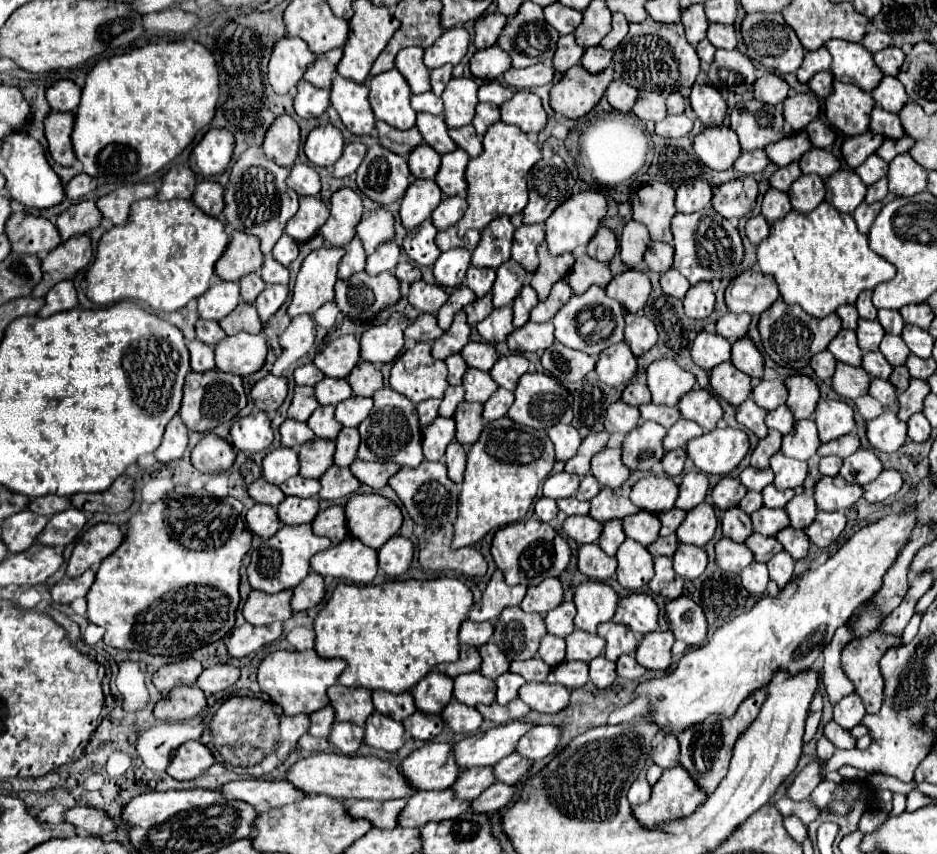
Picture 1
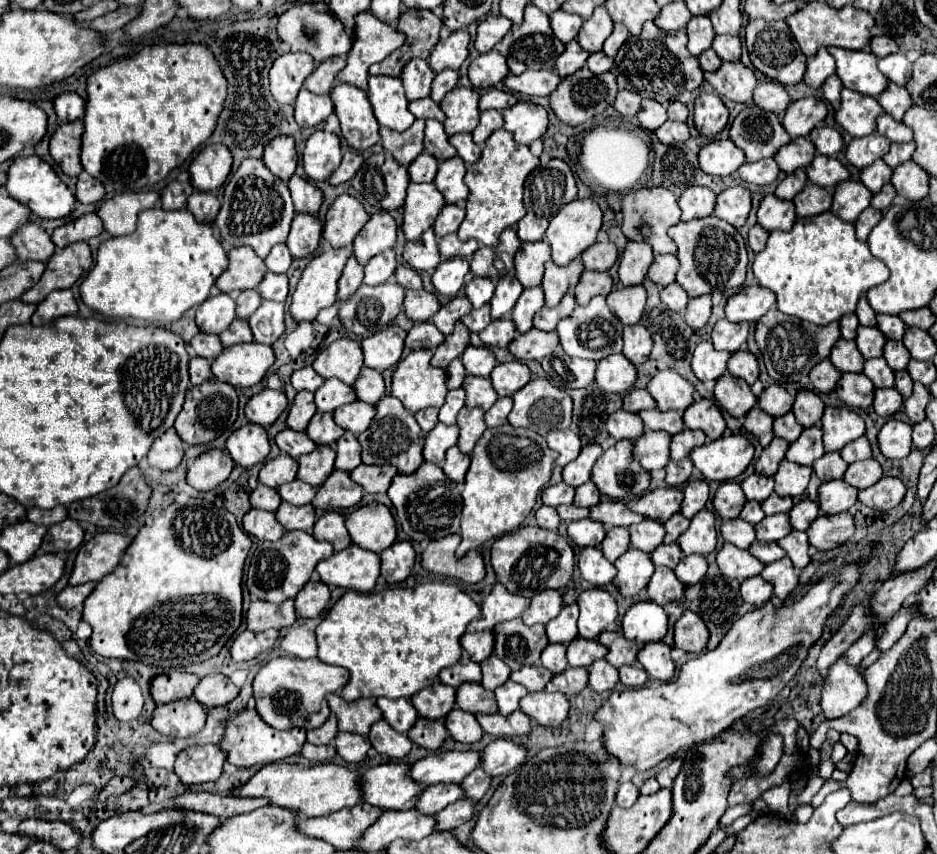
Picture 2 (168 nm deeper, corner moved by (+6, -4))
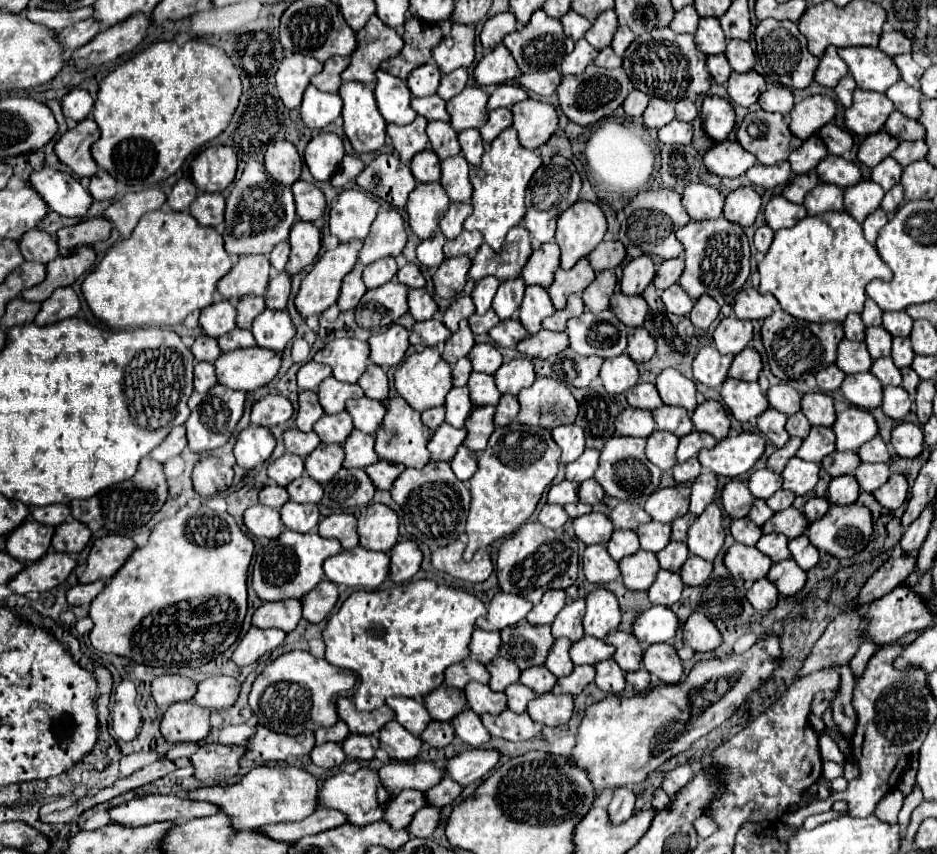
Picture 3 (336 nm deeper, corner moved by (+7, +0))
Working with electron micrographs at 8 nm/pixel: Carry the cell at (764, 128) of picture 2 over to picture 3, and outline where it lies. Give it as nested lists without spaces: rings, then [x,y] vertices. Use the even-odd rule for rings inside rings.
[[[762,109],[746,115],[736,131],[736,139],[746,151],[756,155],[762,165],[786,161],[790,145],[792,151],[802,145],[798,137],[792,137],[788,123],[780,113],[768,113]]]

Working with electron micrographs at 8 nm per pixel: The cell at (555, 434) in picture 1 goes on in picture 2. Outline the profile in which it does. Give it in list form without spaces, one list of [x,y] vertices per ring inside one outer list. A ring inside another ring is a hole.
[[[565,429],[565,431],[551,431],[547,435],[547,445],[559,453],[557,457],[557,465],[559,467],[565,467],[569,461],[573,461],[579,451],[581,451],[581,441],[579,437],[571,431],[571,429]]]

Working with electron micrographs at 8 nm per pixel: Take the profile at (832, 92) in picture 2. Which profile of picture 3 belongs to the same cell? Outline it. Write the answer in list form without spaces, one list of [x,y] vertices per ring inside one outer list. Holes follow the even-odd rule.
[[[844,77],[844,79],[840,79],[838,87],[834,89],[836,95],[838,95],[838,99],[842,101],[844,107],[850,107],[850,105],[852,105],[852,93],[854,93],[854,89],[856,89],[856,81],[854,81],[852,77]]]

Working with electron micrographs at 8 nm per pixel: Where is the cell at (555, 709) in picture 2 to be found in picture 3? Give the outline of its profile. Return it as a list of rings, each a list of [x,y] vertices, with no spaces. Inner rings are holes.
[[[544,693],[530,701],[528,713],[536,723],[548,725],[548,727],[558,727],[570,721],[572,717],[572,707],[574,699],[572,695],[554,695],[554,693]]]

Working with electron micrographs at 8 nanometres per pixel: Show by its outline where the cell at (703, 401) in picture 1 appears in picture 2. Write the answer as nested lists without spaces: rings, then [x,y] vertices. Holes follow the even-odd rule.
[[[709,399],[691,403],[691,407],[683,411],[683,421],[687,429],[701,429],[709,441],[719,439],[725,431],[725,419],[719,407]]]

